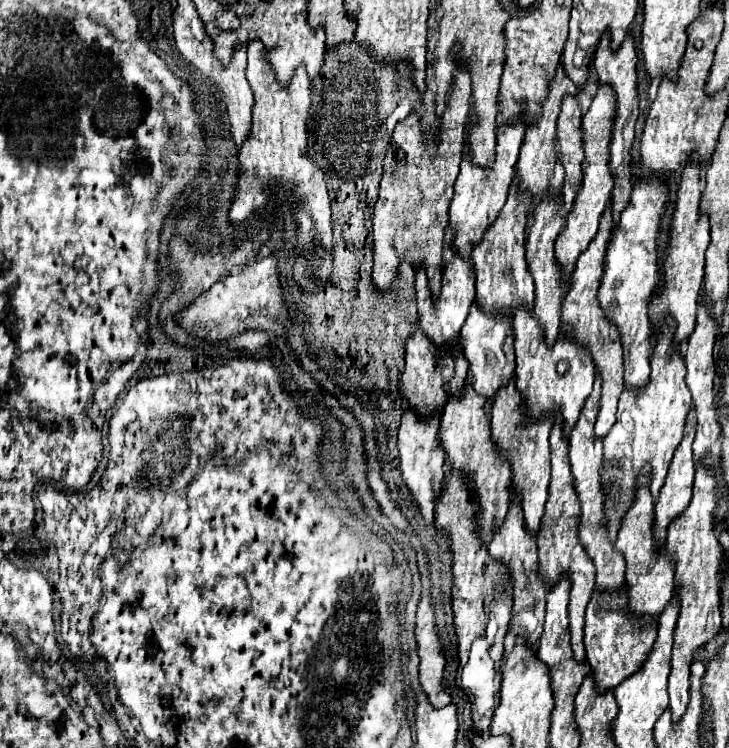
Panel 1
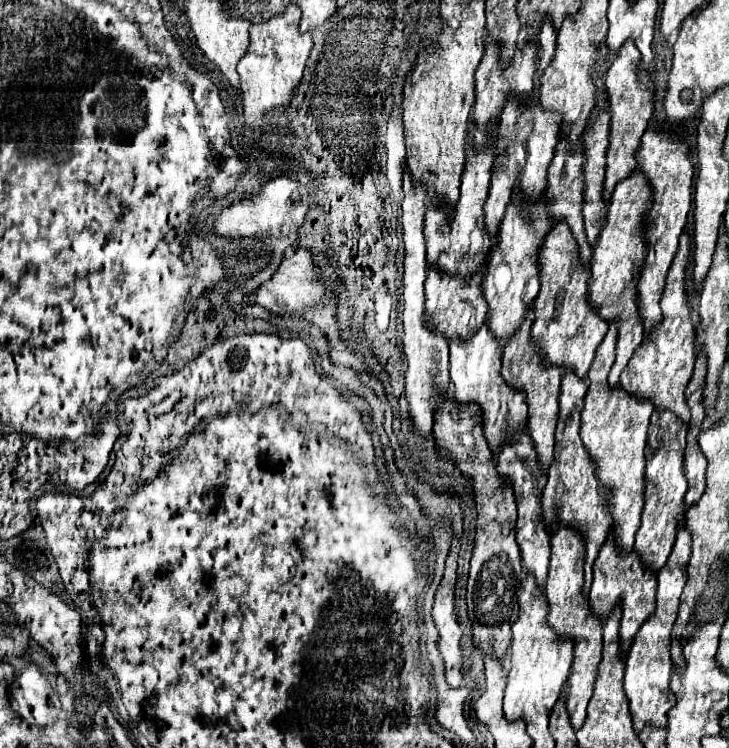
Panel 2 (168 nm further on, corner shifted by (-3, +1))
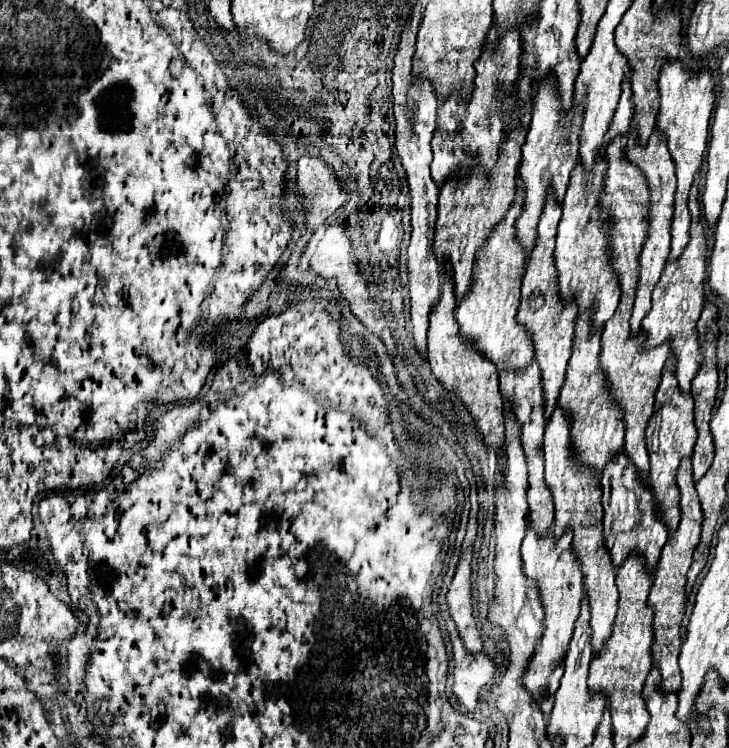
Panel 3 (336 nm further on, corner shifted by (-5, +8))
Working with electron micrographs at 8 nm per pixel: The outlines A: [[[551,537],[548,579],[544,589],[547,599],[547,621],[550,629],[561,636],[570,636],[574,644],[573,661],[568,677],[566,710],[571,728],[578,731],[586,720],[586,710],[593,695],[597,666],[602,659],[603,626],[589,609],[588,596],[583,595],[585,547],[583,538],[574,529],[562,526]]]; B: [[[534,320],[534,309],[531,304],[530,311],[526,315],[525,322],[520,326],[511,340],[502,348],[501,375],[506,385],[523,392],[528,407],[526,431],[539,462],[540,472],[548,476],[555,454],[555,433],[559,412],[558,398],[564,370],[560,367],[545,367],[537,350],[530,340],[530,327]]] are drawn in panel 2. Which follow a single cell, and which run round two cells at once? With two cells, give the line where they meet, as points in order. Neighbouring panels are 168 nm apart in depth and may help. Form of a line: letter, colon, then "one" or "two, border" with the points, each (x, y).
A: one
B: one

